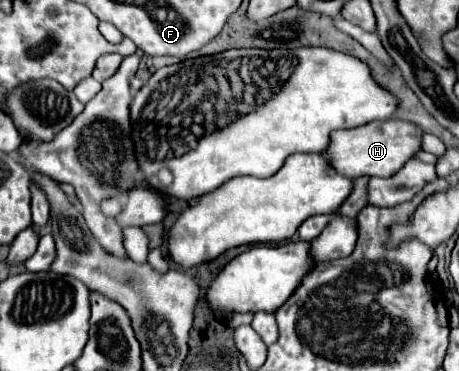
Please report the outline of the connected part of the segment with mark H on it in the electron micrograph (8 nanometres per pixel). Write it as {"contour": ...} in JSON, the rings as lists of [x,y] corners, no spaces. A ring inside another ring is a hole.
{"contour":[[[400,119],[370,121],[370,123],[354,127],[354,129],[334,131],[332,143],[324,153],[330,157],[334,169],[342,171],[350,179],[356,179],[362,175],[390,177],[398,169],[402,169],[402,165],[408,159],[416,157],[416,153],[420,151],[420,145],[422,145],[422,135],[424,135],[424,131],[410,121],[400,121]]]}

